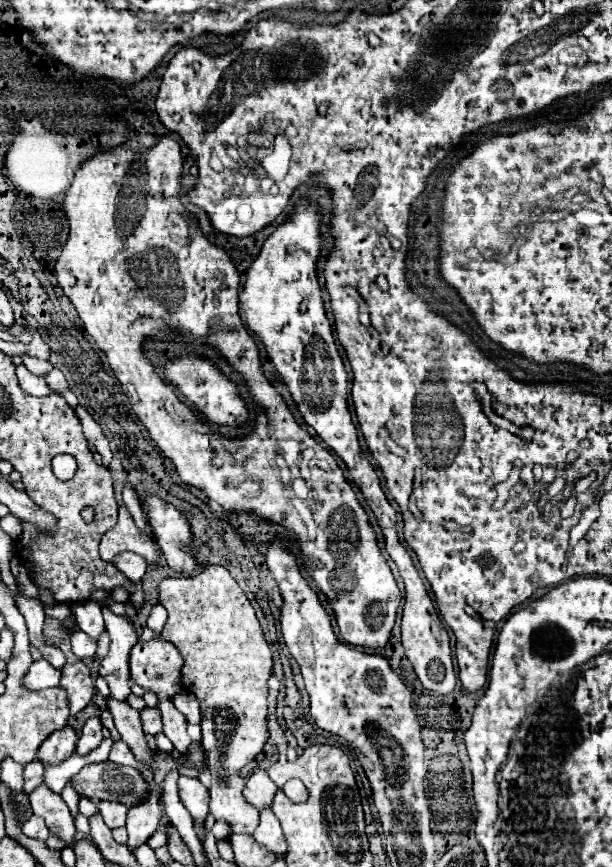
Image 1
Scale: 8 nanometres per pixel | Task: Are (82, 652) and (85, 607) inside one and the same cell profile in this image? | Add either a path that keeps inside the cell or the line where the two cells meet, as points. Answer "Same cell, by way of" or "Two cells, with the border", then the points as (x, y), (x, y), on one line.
Two cells, with the border (80, 630), (82, 632), (85, 632), (85, 635), (91, 636), (95, 641), (97, 641)

